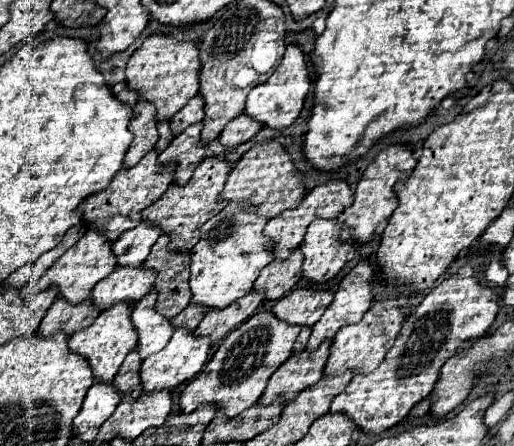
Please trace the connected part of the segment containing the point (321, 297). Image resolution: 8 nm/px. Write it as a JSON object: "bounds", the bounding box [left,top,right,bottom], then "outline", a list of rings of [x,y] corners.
{"bounds":[272,289,332,327],"outline":[[[294,289],[276,305],[272,307],[272,313],[290,325],[300,325],[300,327],[312,327],[326,307],[332,303],[332,293],[330,291],[316,291],[316,289]]]}

